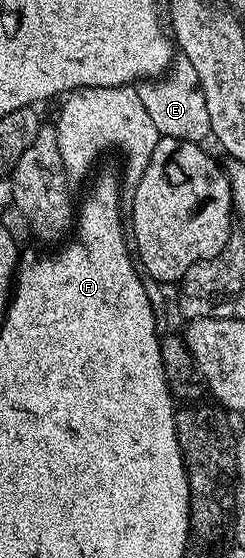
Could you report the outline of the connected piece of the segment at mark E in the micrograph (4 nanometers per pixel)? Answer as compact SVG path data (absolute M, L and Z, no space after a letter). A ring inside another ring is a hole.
M182 53L176 55L167 74L154 80L145 80L138 85L141 101L157 127L160 137L185 139L202 143L204 137L211 134L209 110L206 107L204 93L200 88L200 77L194 71L189 58Z

